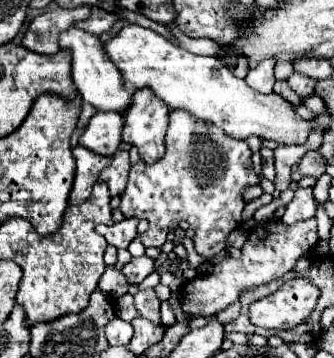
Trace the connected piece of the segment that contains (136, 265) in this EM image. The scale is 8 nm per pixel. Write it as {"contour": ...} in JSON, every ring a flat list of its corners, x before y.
{"contour":[[146,254,140,258,132,258,124,268,122,268,124,276,128,278,130,284,140,284,148,274,154,272,154,260,148,258]]}

